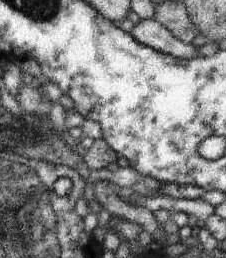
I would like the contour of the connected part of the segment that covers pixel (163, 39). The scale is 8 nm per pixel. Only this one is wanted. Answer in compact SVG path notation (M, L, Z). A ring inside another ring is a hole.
M154 18L148 22L138 22L132 30L130 36L144 44L154 48L156 52L174 56L178 60L192 60L198 56L198 48L194 48L192 44L184 44L180 42L172 32L168 32L162 24L158 24Z

